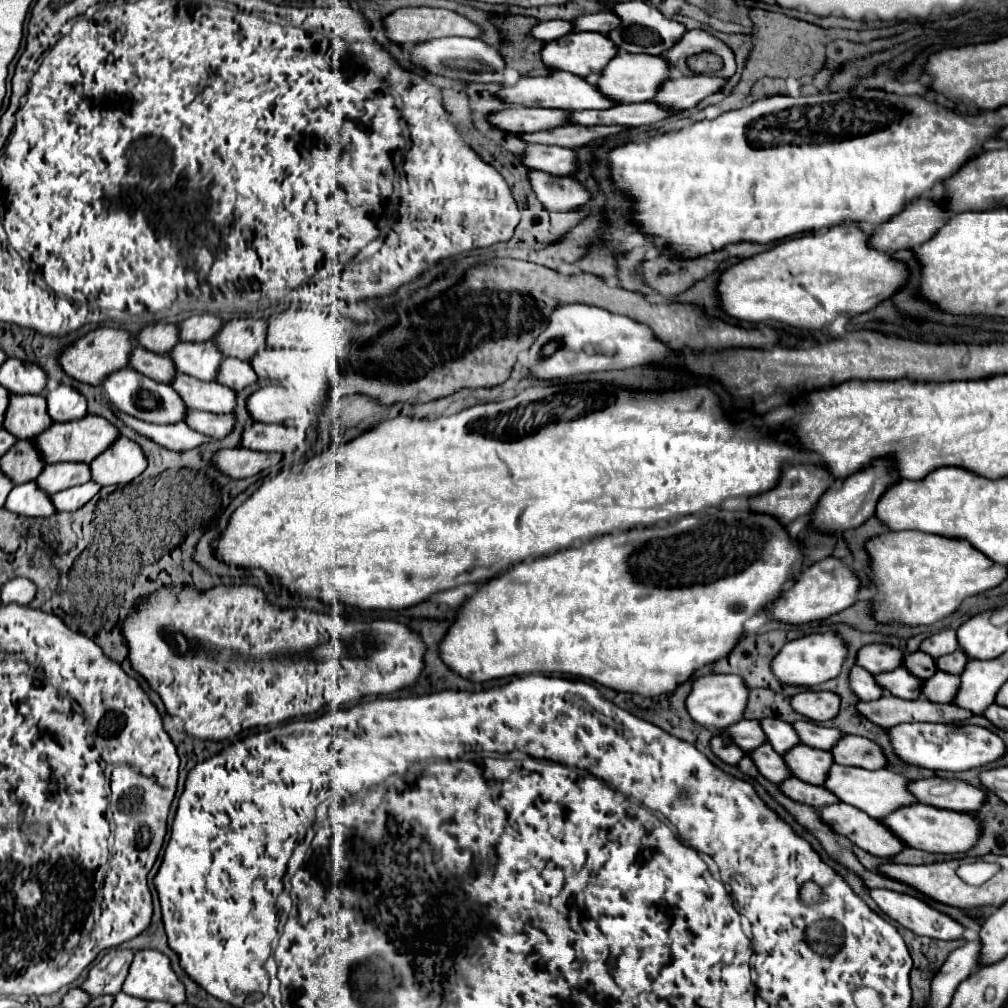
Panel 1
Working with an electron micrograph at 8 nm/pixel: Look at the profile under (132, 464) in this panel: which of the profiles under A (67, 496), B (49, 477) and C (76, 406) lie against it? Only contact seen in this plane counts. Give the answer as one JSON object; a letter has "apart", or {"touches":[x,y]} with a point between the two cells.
{"A":{"touches":[97,483]},"B":{"touches":[90,472]},"C":"apart"}

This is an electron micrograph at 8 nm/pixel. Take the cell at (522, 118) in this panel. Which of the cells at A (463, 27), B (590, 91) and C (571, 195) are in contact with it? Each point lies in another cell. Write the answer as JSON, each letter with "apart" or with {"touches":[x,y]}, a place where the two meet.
{"A":"apart","B":{"touches":[542,107]},"C":"apart"}

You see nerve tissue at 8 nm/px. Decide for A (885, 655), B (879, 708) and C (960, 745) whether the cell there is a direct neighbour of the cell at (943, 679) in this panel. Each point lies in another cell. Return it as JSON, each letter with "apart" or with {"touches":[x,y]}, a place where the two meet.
{"A":"apart","B":{"touches":[937,702]},"C":"apart"}

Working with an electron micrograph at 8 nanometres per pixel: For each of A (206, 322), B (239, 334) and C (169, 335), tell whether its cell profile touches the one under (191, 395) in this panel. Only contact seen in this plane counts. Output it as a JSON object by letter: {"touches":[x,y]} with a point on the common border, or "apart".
{"A":"apart","B":"apart","C":"apart"}

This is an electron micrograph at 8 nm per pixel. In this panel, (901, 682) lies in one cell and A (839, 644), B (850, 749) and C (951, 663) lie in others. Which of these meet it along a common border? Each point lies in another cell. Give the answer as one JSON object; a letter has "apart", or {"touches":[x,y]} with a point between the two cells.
{"A":"apart","B":"apart","C":"apart"}

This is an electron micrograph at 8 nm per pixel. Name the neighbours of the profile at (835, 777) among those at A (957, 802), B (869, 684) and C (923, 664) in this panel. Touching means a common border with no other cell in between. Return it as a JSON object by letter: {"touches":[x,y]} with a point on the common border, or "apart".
{"A":{"touches":[912,794]},"B":"apart","C":"apart"}

